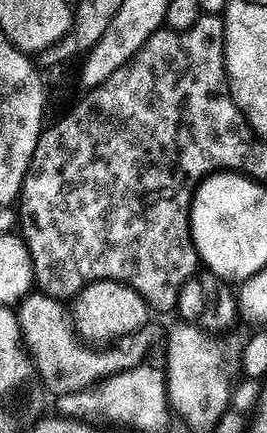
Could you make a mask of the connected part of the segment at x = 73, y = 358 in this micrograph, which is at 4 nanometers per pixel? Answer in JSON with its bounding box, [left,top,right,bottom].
[23,300,163,396]

